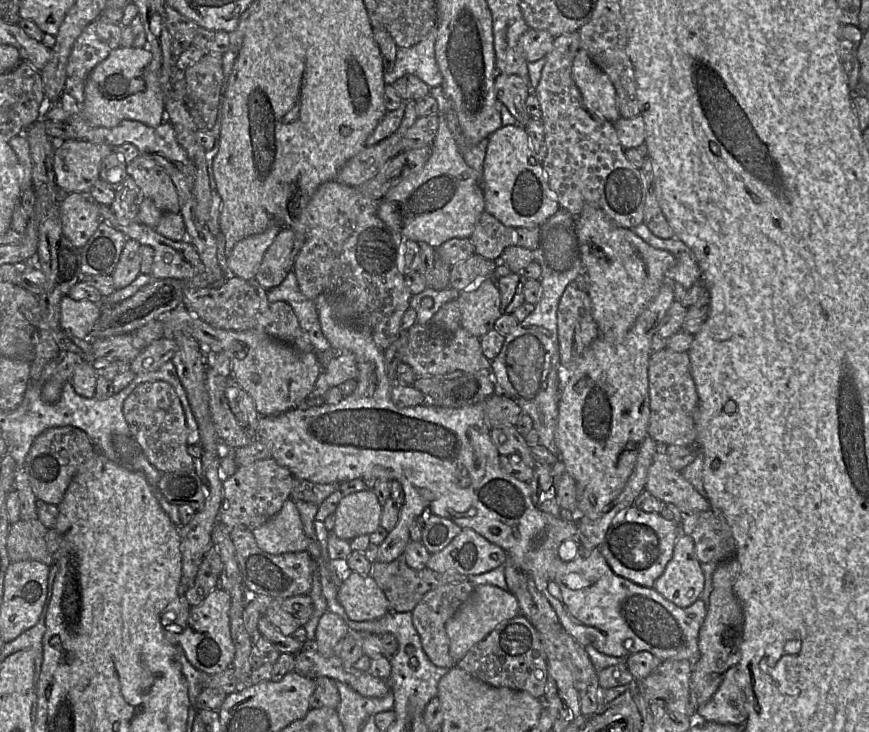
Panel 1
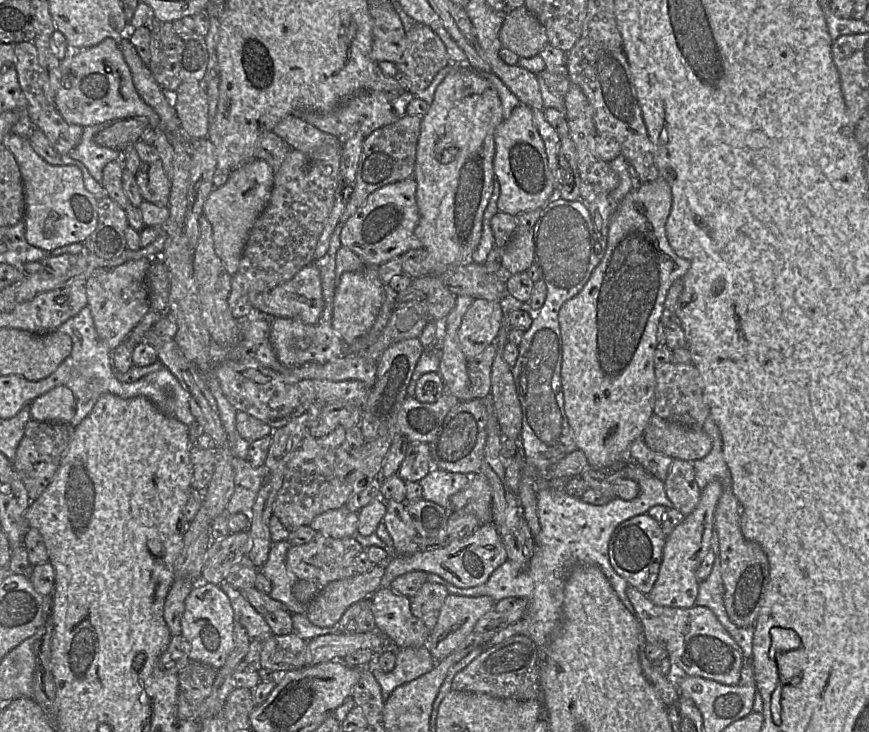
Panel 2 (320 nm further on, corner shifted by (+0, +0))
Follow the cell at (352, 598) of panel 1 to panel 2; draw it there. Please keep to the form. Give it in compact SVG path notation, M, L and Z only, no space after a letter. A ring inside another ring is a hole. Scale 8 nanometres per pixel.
M380 587L371 594L370 599L377 629L386 634L398 649L426 646L431 631L422 620L412 614L409 597L394 591L391 587Z

